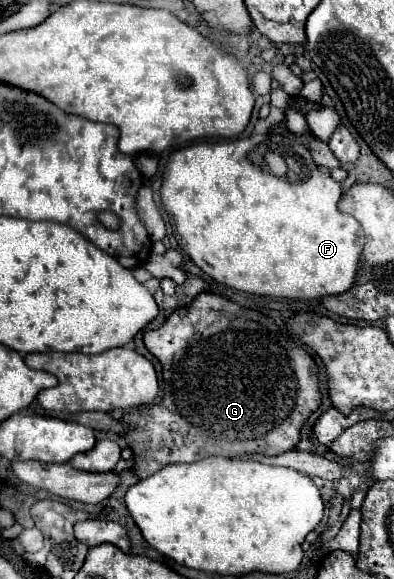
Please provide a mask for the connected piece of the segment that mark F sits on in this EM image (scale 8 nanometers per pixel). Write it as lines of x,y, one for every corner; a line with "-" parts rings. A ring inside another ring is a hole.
252,135
248,139
234,139
234,141
222,141
222,143
196,143
190,147
182,147
170,155
170,161
164,171
162,181
162,203
170,217
169,223
182,251
190,255
190,259
207,275
218,283
224,283
232,289
256,293
256,295
268,295
268,297
284,297
284,299
296,299
296,301
312,301
326,295
340,295
346,293
354,281
360,267
360,253
364,249
364,233
358,221
338,209
338,201
342,197
342,185
334,181
328,173
322,173
318,165
312,161
310,151
298,143
296,139
288,139
284,135
-
272,169
282,169
282,175
270,173

